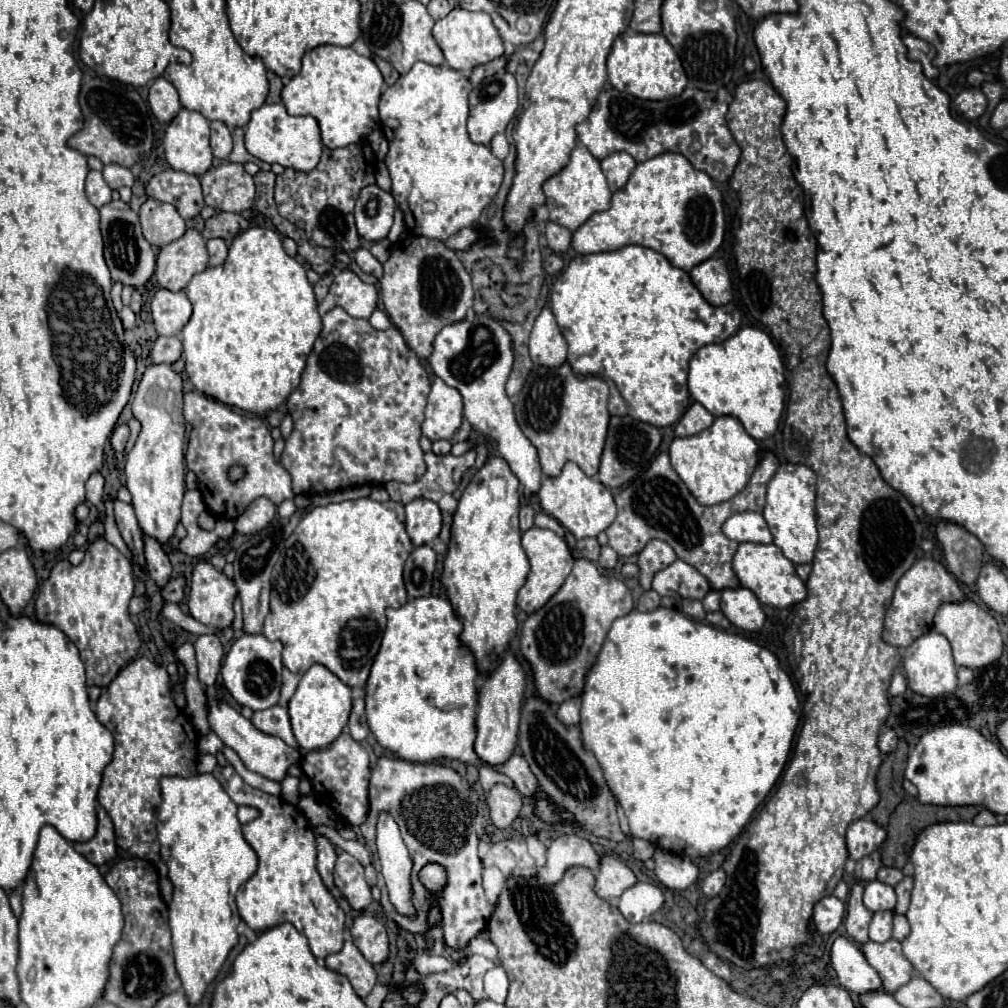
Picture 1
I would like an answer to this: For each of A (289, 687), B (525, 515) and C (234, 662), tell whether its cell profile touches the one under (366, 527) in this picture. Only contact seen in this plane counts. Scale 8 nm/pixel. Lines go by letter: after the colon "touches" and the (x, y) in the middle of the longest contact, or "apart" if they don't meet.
A: touches (292, 671)
B: apart
C: touches (278, 641)

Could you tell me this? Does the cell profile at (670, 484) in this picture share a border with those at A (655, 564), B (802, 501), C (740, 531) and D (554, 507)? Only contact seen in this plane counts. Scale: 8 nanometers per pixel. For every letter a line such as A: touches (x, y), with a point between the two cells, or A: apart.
A: touches (662, 541)
B: touches (766, 487)
C: touches (729, 517)
D: touches (616, 513)

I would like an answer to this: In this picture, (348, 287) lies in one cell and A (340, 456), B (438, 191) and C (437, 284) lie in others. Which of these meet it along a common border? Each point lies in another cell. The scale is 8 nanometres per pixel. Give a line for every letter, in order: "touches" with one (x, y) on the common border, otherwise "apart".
A: touches (352, 315)
B: apart
C: touches (379, 294)

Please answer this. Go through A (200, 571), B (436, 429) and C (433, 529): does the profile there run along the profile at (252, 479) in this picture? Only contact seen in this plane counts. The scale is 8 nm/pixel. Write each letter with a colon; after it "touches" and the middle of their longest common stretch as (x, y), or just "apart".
A: apart
B: apart
C: apart

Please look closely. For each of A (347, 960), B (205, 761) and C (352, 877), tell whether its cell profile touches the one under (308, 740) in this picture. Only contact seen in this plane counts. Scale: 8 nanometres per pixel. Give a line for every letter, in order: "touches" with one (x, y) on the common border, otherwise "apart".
A: apart
B: apart
C: apart

